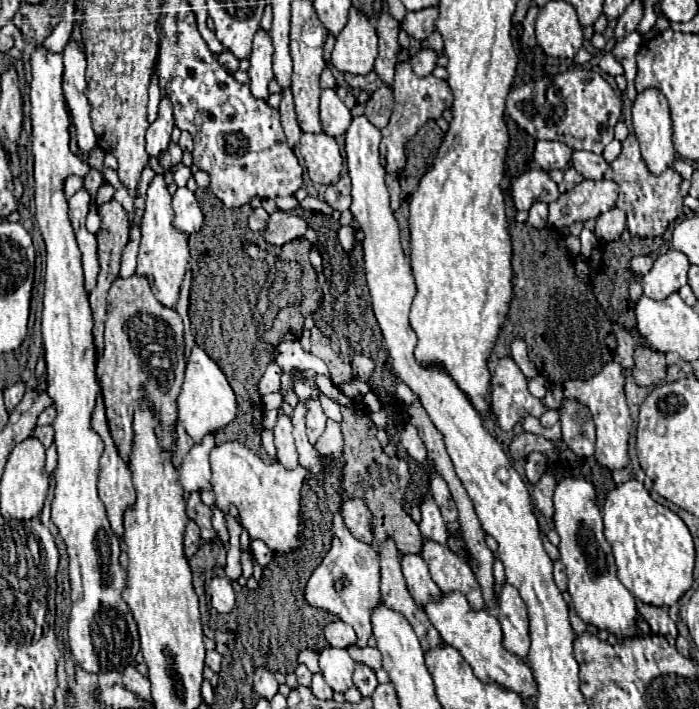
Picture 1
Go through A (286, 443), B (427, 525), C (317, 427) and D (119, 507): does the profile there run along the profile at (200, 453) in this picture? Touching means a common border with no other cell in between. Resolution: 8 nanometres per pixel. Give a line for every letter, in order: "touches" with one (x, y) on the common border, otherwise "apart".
A: apart
B: apart
C: apart
D: apart

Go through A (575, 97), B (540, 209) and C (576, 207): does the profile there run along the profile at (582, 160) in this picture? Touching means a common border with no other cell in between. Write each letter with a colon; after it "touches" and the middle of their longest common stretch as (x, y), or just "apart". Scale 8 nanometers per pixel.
A: touches (588, 150)
B: apart
C: touches (593, 179)

